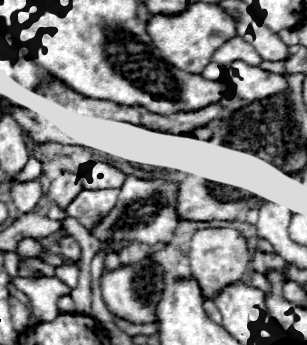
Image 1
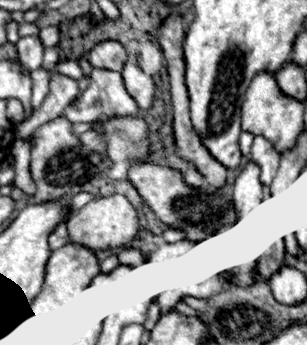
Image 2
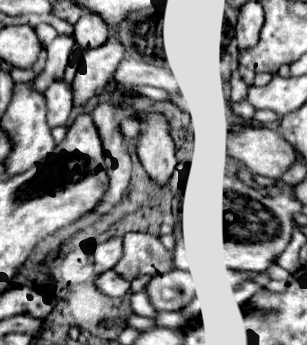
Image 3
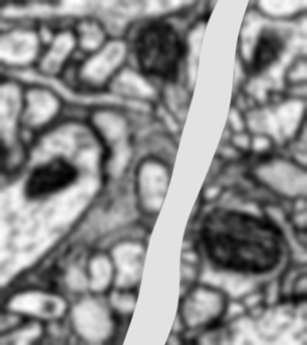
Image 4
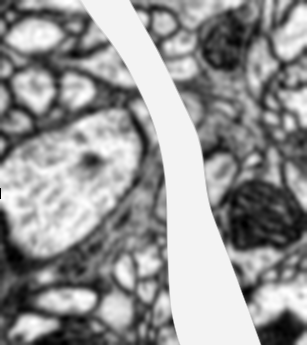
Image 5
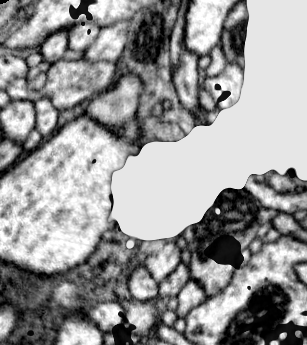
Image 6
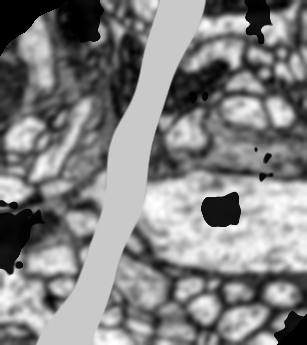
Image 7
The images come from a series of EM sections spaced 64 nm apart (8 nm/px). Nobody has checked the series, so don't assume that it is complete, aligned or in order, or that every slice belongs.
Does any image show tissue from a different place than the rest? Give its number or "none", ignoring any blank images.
none

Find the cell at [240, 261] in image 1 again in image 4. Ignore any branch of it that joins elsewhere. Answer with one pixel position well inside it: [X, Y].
[285, 178]

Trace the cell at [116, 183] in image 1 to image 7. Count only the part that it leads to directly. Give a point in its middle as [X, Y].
[282, 111]

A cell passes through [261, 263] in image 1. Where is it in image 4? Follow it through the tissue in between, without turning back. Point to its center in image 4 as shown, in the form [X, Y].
[242, 141]

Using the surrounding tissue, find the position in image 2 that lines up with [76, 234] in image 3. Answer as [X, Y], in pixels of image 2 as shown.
[171, 78]

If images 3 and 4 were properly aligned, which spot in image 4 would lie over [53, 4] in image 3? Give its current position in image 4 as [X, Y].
[51, 8]

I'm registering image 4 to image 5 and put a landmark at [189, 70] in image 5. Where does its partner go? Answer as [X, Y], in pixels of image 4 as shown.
[130, 85]

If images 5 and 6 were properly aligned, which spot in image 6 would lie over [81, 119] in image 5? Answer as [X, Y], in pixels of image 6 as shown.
[50, 145]

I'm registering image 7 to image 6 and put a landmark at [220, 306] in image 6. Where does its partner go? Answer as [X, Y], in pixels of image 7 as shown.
[241, 28]

